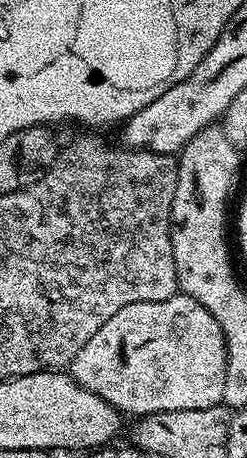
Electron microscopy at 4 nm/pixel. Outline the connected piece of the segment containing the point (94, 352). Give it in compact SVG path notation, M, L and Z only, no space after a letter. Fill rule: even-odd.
M176 292L172 298L156 302L129 304L117 316L105 320L89 344L77 352L69 367L75 382L101 396L124 416L142 416L157 412L177 412L185 408L213 408L223 401L225 392L225 340L221 328L197 300Z

